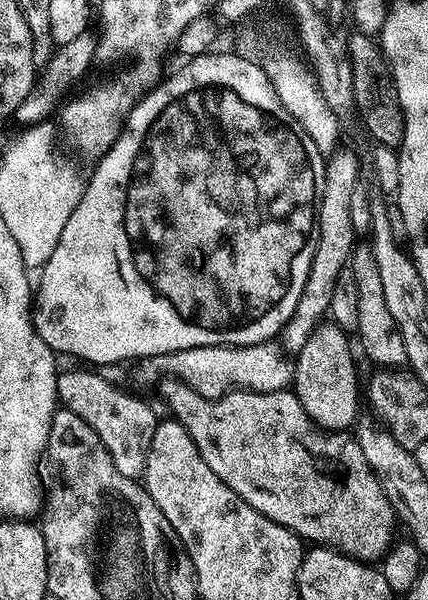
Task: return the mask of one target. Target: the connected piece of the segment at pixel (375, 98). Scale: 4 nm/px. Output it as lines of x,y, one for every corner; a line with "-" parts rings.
353,31
347,37
349,55
352,62
352,77
356,86
358,112
364,115
364,128
382,148
399,149
404,140
404,111
396,97
396,89
390,75
390,65
383,48
371,36
363,36

